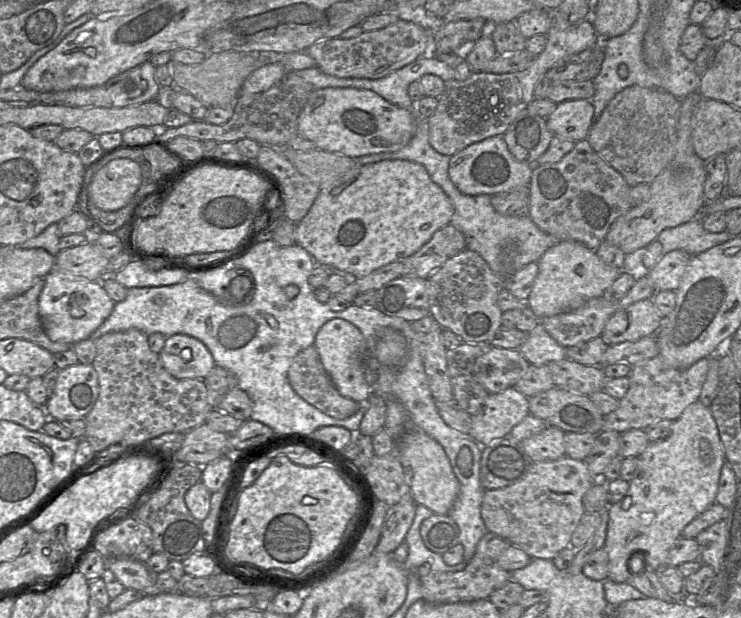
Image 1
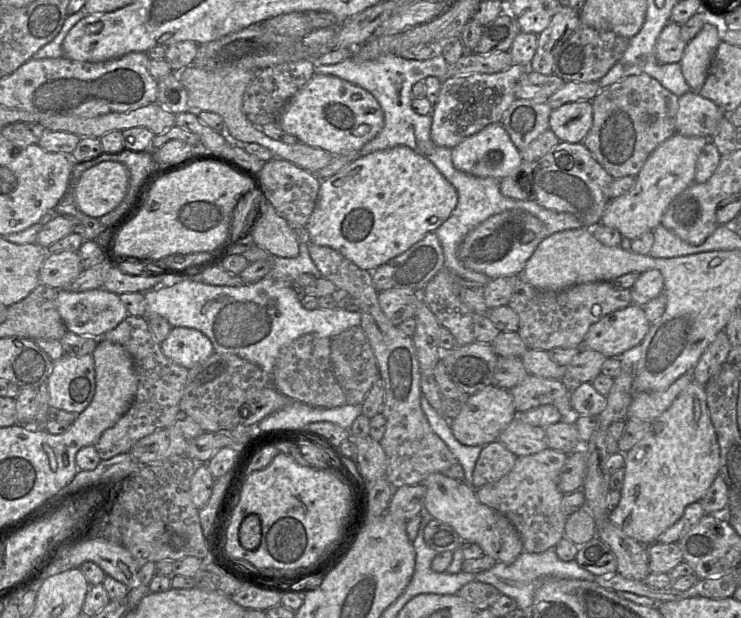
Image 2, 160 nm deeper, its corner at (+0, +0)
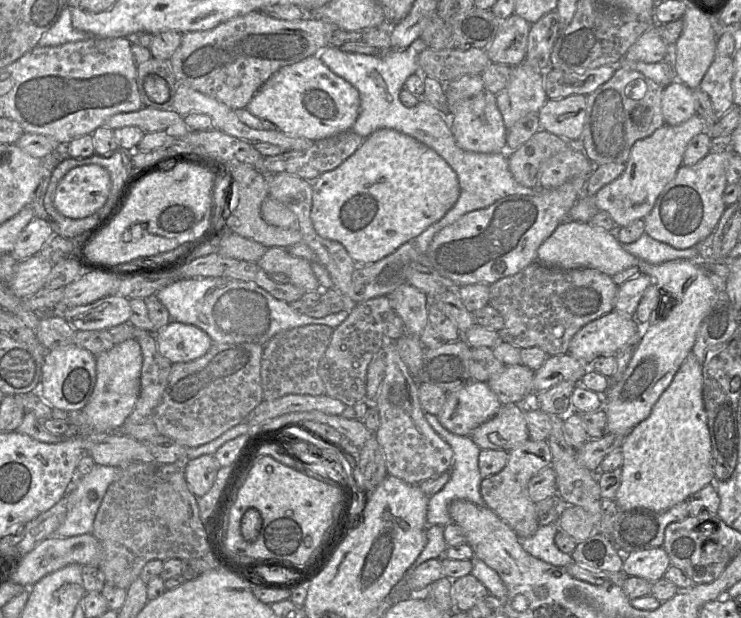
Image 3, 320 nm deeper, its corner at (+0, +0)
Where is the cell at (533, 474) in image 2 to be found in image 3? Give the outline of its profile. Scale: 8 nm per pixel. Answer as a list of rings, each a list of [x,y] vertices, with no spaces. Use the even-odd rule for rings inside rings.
[[[529,439],[509,451],[508,462],[499,473],[482,480],[480,492],[484,505],[505,521],[519,538],[533,536],[540,527],[535,503],[529,498],[528,483],[540,470],[549,467],[551,462],[552,453],[547,440],[533,441]]]

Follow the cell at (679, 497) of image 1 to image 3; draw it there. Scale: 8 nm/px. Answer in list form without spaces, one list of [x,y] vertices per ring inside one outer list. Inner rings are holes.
[[[693,352],[688,354],[670,386],[653,406],[651,414],[626,435],[620,449],[623,454],[622,482],[615,498],[619,511],[647,508],[658,513],[665,512],[687,501],[705,486],[714,484],[713,451],[703,402],[702,364]]]

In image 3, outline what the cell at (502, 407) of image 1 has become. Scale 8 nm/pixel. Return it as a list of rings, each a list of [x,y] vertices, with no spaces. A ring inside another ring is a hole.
[[[470,381],[457,390],[446,392],[445,404],[437,418],[444,428],[456,435],[470,436],[474,429],[495,416],[502,406],[496,394],[485,382]]]

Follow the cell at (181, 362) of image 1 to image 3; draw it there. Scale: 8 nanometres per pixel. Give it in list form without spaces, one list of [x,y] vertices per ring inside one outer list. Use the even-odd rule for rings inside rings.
[[[170,321],[155,333],[160,354],[172,364],[189,362],[205,355],[212,346],[212,339],[202,329]]]

